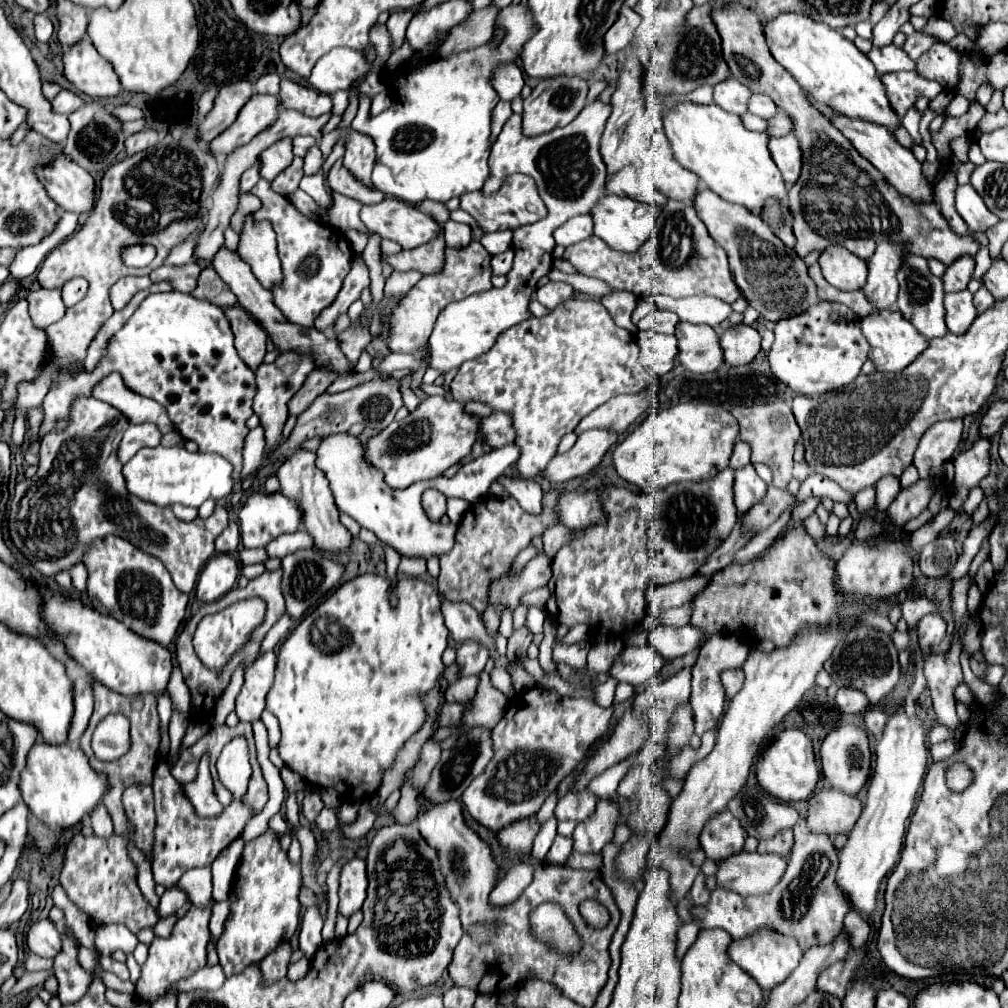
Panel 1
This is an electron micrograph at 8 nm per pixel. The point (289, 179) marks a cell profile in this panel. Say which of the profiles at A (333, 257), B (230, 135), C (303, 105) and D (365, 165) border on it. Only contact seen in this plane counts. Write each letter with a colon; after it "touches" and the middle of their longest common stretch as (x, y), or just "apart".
A: touches (276, 191)
B: apart
C: apart
D: apart

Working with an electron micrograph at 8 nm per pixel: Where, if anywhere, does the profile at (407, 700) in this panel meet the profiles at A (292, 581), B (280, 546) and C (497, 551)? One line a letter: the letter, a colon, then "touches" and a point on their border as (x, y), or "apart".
A: touches (317, 606)
B: apart
C: touches (437, 590)

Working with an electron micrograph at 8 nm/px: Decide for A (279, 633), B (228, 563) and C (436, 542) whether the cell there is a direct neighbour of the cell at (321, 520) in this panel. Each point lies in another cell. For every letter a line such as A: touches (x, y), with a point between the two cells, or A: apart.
A: apart
B: apart
C: touches (328, 481)

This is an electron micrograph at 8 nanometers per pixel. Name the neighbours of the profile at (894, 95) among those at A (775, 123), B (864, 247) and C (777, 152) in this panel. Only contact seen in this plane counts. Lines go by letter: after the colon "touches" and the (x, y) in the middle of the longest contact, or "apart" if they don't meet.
A: apart
B: apart
C: apart

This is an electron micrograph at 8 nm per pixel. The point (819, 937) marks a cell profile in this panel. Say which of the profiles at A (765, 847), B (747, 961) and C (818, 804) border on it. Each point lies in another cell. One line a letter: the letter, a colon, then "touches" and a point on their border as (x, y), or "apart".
A: touches (793, 842)
B: touches (776, 932)
C: touches (817, 833)

